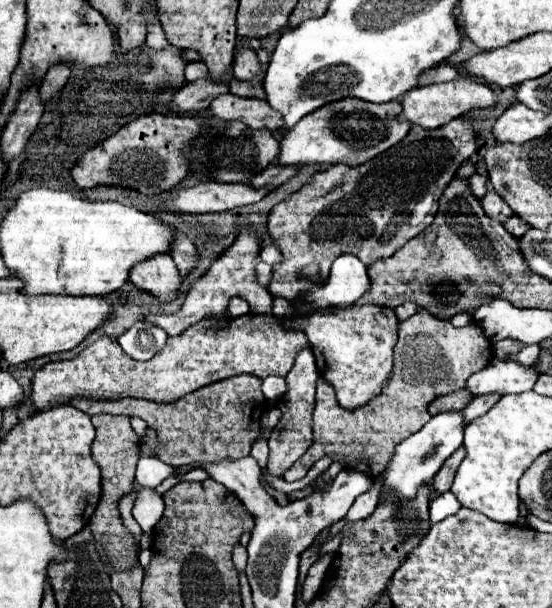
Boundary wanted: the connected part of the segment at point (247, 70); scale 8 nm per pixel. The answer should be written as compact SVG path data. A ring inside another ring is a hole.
M241 48L235 56L235 64L233 64L233 74L237 80L251 80L257 72L259 72L259 60L257 54L253 50L245 50Z

